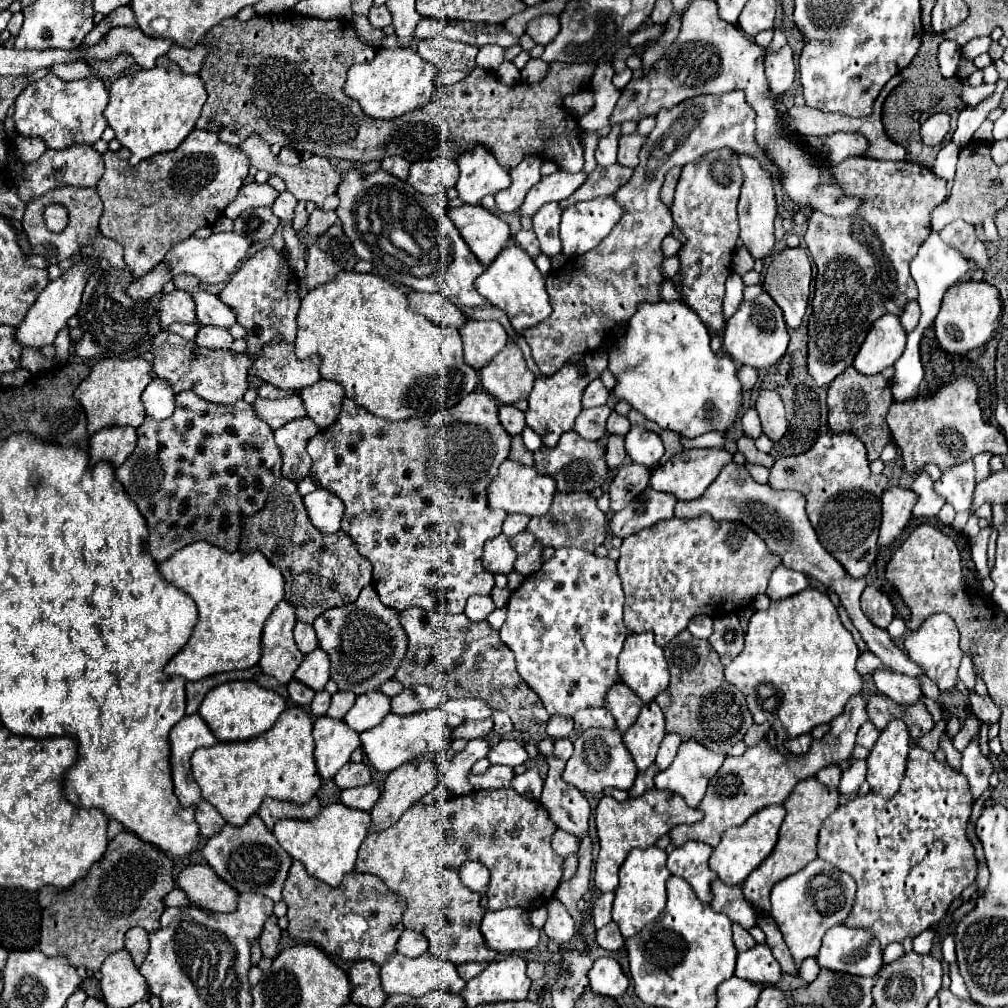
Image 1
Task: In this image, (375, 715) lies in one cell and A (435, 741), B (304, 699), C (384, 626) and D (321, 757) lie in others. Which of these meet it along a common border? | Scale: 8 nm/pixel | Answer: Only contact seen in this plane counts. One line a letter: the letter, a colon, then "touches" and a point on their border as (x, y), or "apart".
A: touches (377, 724)
B: apart
C: touches (368, 692)
D: touches (350, 727)

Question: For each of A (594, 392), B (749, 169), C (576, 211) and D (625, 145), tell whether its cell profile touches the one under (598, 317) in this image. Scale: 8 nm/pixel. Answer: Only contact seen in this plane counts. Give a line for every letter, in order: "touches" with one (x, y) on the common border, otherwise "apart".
A: apart
B: touches (759, 162)
C: touches (608, 233)
D: touches (639, 152)

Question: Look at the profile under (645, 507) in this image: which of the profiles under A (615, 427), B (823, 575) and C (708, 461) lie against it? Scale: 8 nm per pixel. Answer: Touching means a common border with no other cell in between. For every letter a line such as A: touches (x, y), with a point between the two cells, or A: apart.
A: apart
B: touches (674, 508)
C: touches (663, 492)

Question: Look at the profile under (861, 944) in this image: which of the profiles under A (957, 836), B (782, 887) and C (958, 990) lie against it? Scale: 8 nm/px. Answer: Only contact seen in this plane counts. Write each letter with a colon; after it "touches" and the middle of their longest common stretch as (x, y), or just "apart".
A: touches (867, 930)
B: touches (824, 935)
C: apart

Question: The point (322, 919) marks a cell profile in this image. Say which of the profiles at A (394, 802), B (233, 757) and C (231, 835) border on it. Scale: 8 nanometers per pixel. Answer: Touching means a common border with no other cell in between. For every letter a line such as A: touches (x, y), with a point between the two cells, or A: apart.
A: apart
B: apart
C: touches (286, 879)

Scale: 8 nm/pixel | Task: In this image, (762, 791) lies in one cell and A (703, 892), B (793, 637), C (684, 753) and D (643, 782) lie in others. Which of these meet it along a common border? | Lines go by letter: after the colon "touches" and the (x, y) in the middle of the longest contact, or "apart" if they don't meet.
A: touches (696, 841)
B: touches (844, 706)
C: touches (709, 780)
D: apart

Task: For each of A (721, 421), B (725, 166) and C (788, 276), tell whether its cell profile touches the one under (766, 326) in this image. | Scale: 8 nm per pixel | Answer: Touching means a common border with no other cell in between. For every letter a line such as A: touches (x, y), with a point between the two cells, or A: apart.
A: touches (731, 359)
B: touches (724, 327)
C: touches (779, 307)

